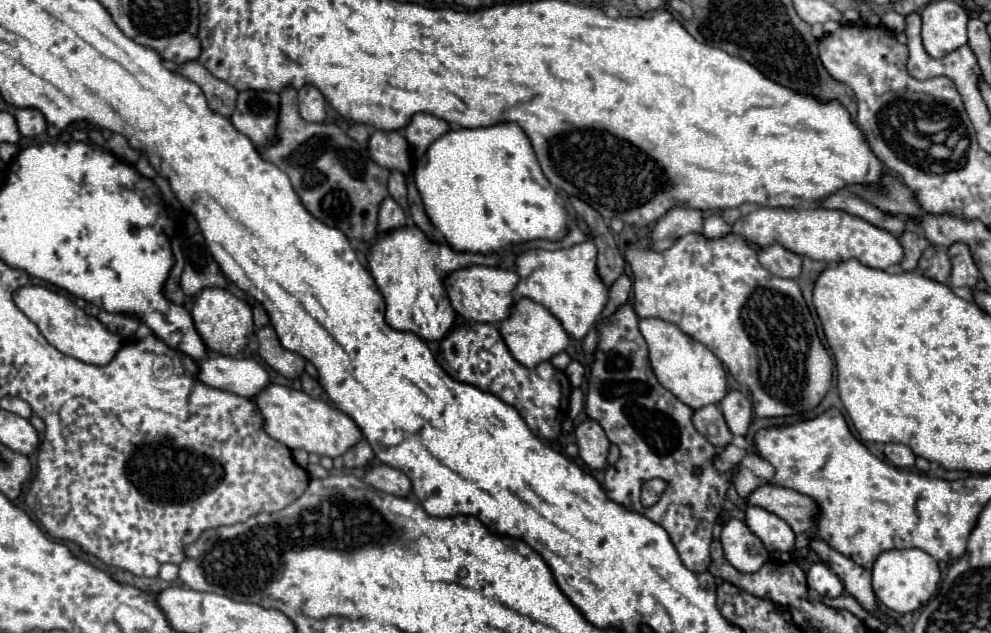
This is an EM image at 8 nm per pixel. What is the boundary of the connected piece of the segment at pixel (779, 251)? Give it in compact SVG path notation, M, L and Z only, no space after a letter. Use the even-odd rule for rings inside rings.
M778 243L758 249L758 261L762 263L764 269L774 273L776 277L788 277L788 279L796 279L800 275L800 267L802 267L800 255L784 249Z

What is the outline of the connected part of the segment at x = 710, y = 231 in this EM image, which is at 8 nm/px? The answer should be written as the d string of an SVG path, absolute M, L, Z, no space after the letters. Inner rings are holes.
M710 215L710 217L704 221L704 231L702 231L702 233L704 233L706 237L714 239L714 237L724 237L724 235L728 235L730 231L732 231L732 227L730 227L728 223L724 223L720 215Z

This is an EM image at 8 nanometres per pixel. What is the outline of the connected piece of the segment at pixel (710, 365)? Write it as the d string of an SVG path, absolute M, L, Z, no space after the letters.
M640 319L638 327L646 339L654 375L658 377L660 385L670 389L682 403L690 405L692 409L700 409L704 405L718 403L726 395L726 371L704 343L662 319Z

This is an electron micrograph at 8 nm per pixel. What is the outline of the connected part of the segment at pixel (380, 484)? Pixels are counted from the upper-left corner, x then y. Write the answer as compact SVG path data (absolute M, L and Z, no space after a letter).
M374 465L370 469L366 469L364 473L364 481L384 493L394 493L396 497L408 497L410 495L410 479L388 465Z

